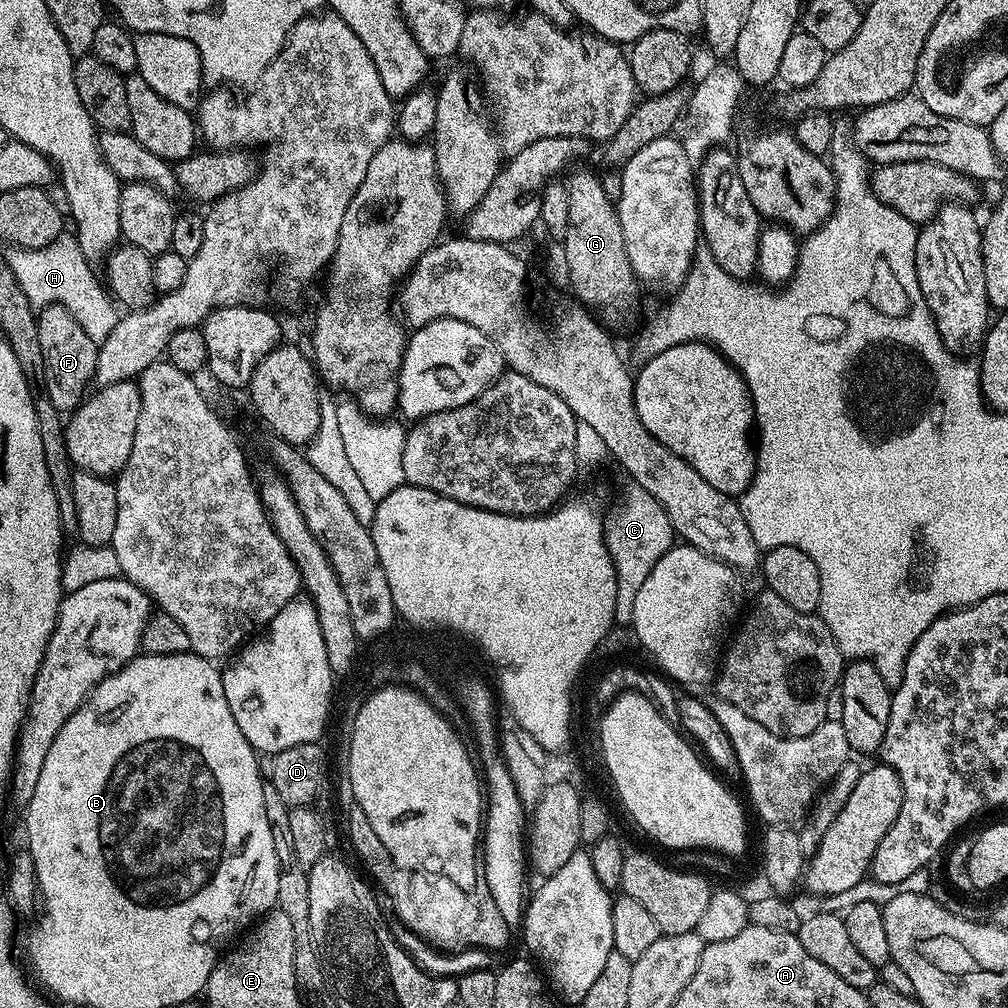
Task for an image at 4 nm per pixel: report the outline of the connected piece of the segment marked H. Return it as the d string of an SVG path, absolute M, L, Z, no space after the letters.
M62 234L41 248L12 248L9 253L6 259L10 270L14 270L14 278L18 278L18 286L22 286L33 308L43 310L51 304L63 304L64 309L74 314L78 326L90 334L97 346L110 338L110 330L114 330L121 313L109 289L102 280L100 285L99 278L92 273L93 265L82 254L75 235Z

